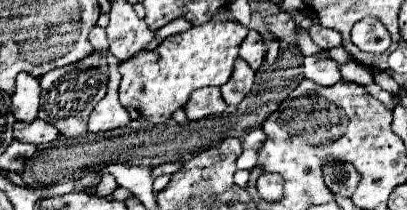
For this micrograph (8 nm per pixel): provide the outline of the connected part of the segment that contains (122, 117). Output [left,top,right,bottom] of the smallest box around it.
[89,67,131,133]

